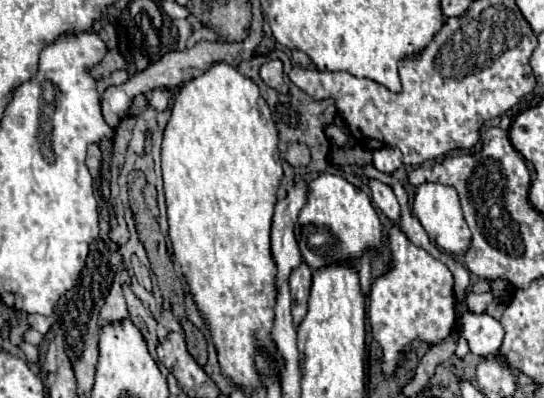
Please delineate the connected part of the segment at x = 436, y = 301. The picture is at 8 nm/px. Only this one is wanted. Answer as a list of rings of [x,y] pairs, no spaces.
[[[368,180],[372,190],[372,200],[376,206],[394,222],[390,230],[390,250],[392,250],[392,268],[376,278],[370,288],[370,306],[368,318],[372,326],[372,336],[380,342],[384,350],[384,372],[394,374],[396,364],[400,362],[400,352],[406,344],[414,340],[422,340],[428,344],[436,344],[444,340],[452,328],[456,326],[456,312],[454,312],[454,278],[450,270],[434,260],[426,250],[414,246],[402,230],[396,226],[400,218],[400,204],[392,188],[380,180]]]

